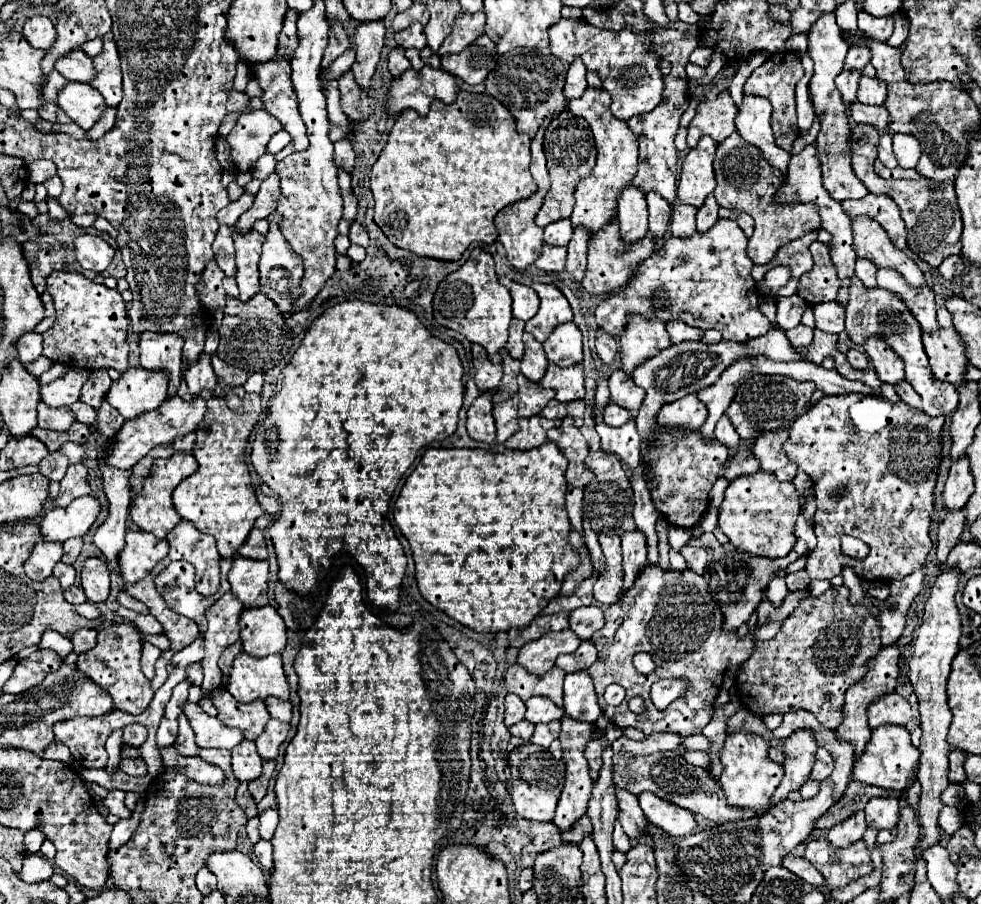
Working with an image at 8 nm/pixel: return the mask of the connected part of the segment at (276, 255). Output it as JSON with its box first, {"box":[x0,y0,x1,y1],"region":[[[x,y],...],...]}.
{"box":[258,223,302,315],"region":[[[272,223],[270,229],[268,229],[268,235],[266,235],[266,241],[262,245],[262,257],[260,257],[260,263],[258,263],[258,269],[260,269],[260,285],[262,285],[262,293],[266,293],[276,305],[278,309],[282,311],[282,315],[288,315],[292,311],[292,301],[300,295],[300,279],[302,279],[302,259],[292,251],[292,247],[288,245],[288,241],[284,239],[284,235],[280,233],[278,225]]]}

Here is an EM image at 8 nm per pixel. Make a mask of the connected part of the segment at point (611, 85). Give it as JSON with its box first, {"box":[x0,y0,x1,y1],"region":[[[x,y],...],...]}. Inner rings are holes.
{"box":[550,19,664,121],"region":[[[560,19],[554,27],[550,27],[550,51],[564,63],[572,63],[580,57],[588,71],[598,73],[602,79],[602,89],[612,97],[612,113],[614,117],[628,121],[634,115],[648,113],[662,101],[664,91],[664,75],[660,73],[658,61],[660,57],[650,51],[652,31],[634,33],[630,27],[620,31],[598,29],[584,19]]]}

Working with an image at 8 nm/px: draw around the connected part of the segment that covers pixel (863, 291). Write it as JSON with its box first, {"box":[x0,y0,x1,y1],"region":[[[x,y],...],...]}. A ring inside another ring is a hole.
{"box":[846,277,958,417],"region":[[[854,277],[854,285],[850,285],[850,299],[846,307],[846,331],[854,345],[864,345],[870,337],[884,339],[890,349],[904,361],[906,381],[912,383],[914,391],[922,397],[924,413],[928,417],[950,415],[954,407],[958,407],[958,391],[950,387],[950,383],[938,383],[930,373],[930,365],[926,359],[926,351],[922,347],[922,329],[914,319],[912,311],[902,303],[902,299],[888,289],[868,289],[860,279]]]}

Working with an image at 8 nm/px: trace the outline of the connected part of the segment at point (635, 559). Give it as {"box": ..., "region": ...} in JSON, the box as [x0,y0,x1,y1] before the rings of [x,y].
{"box":[622,531,646,593],"region":[[[638,531],[622,537],[622,555],[624,555],[624,587],[622,593],[628,591],[642,567],[646,567],[646,539],[638,535]]]}

